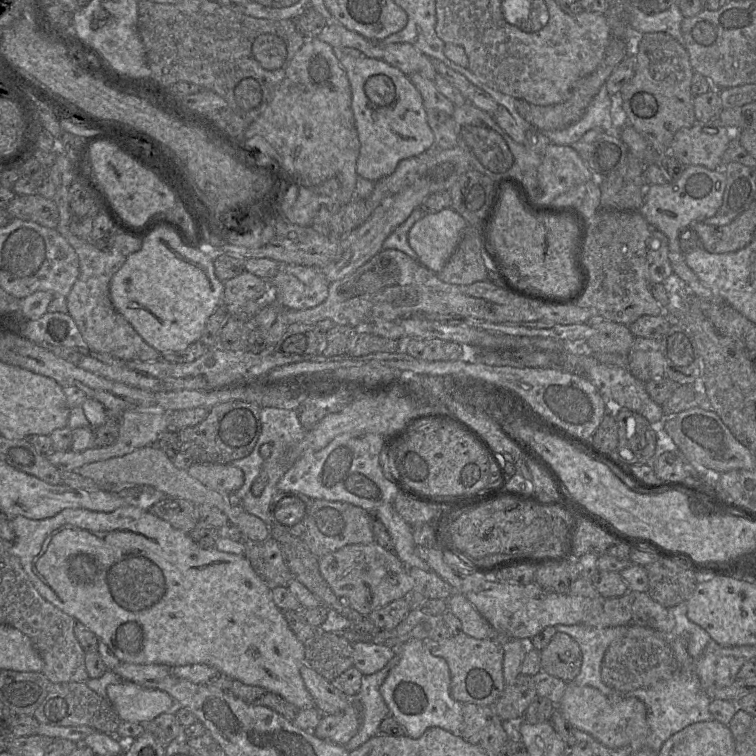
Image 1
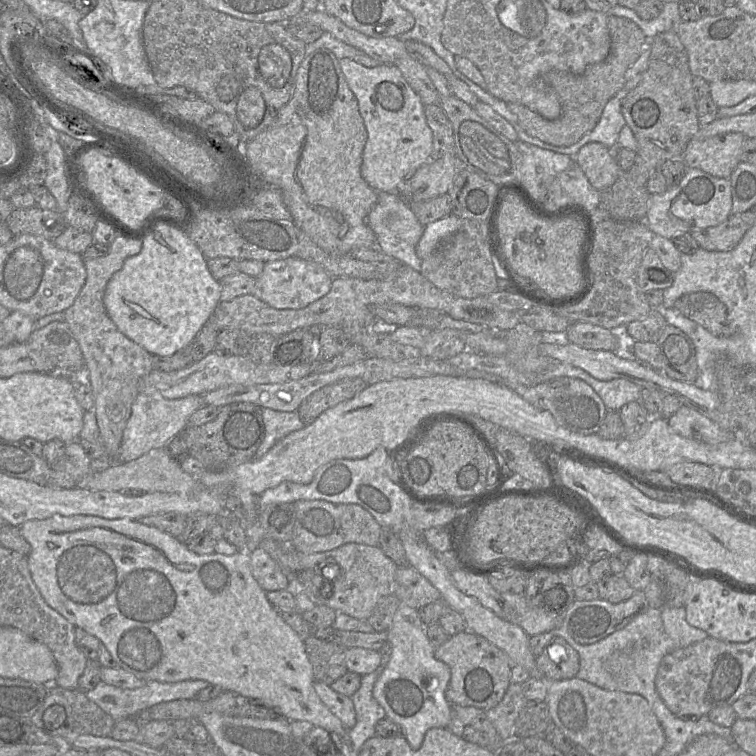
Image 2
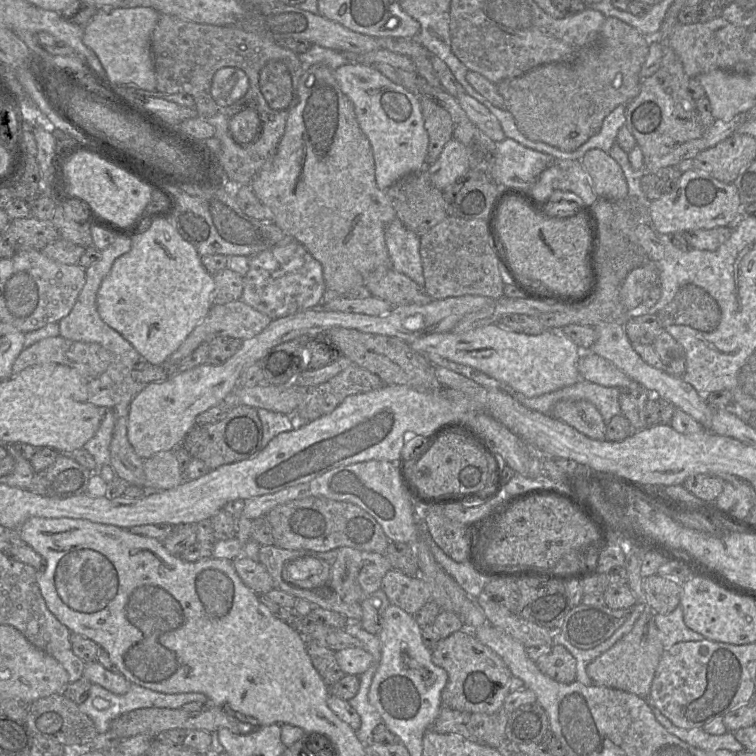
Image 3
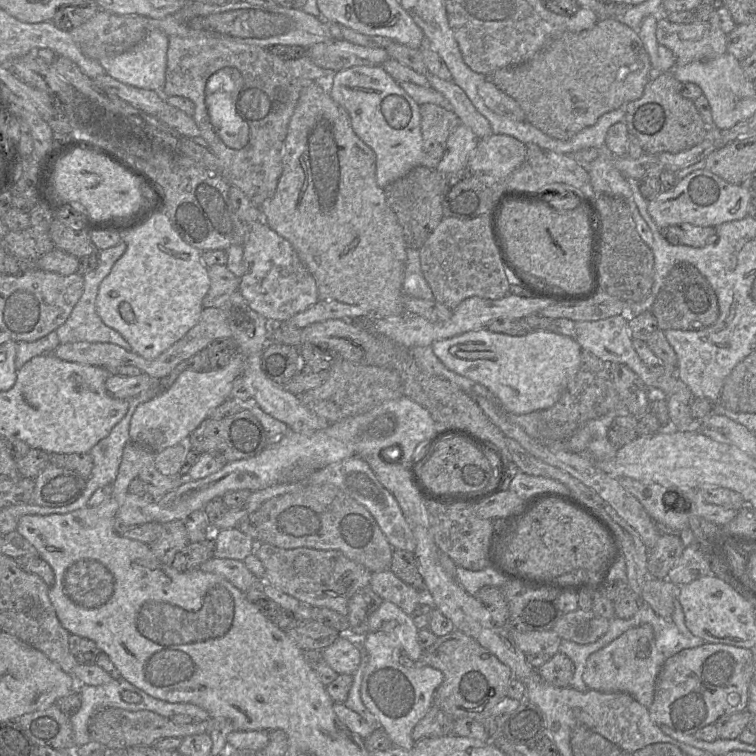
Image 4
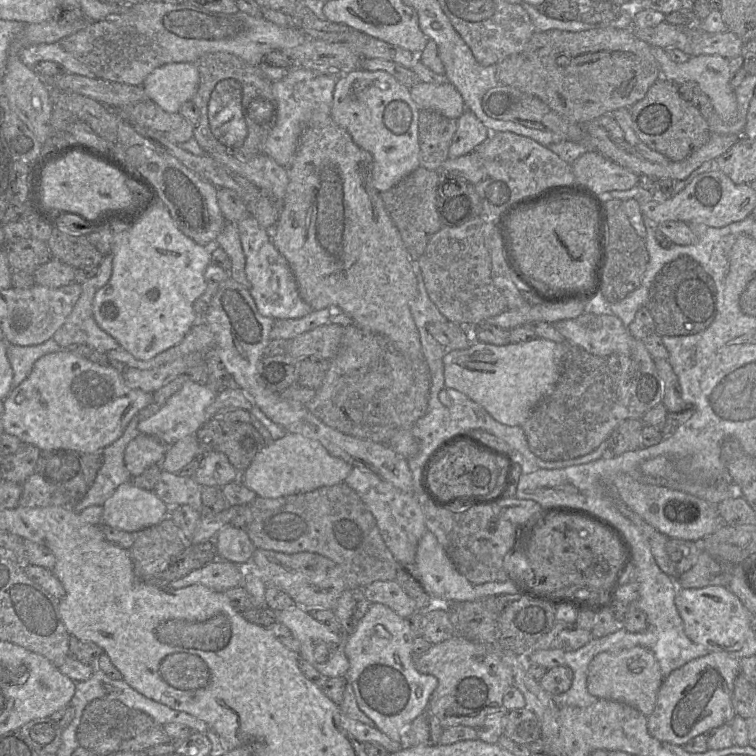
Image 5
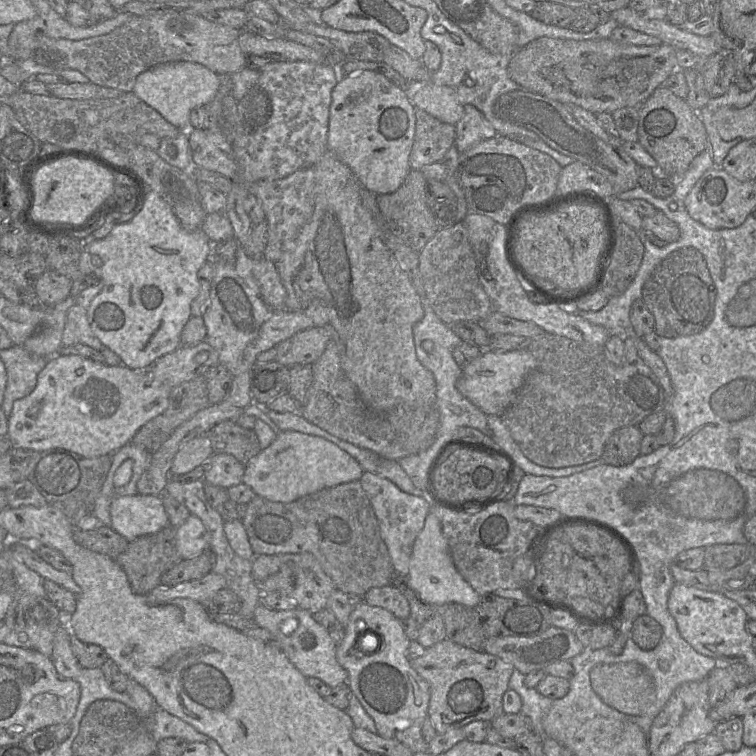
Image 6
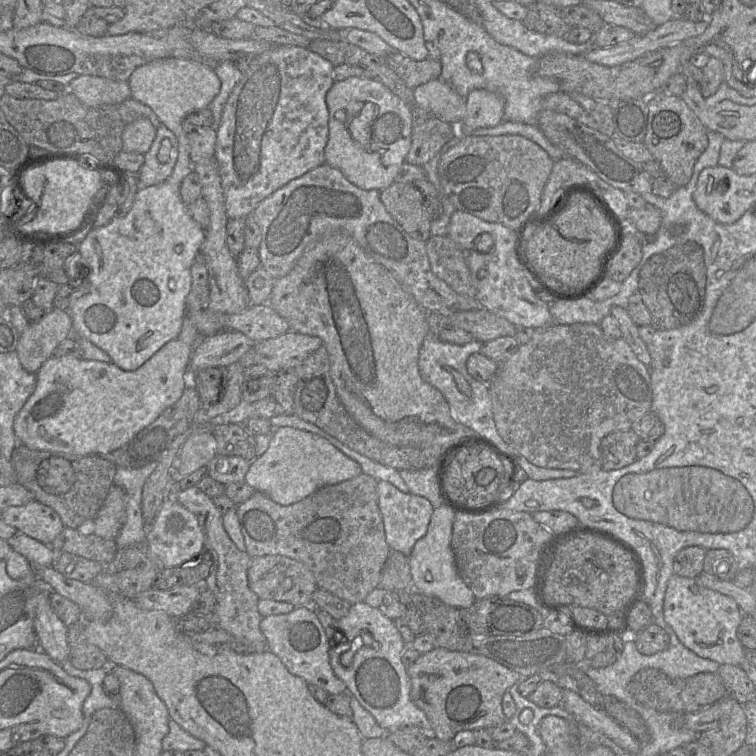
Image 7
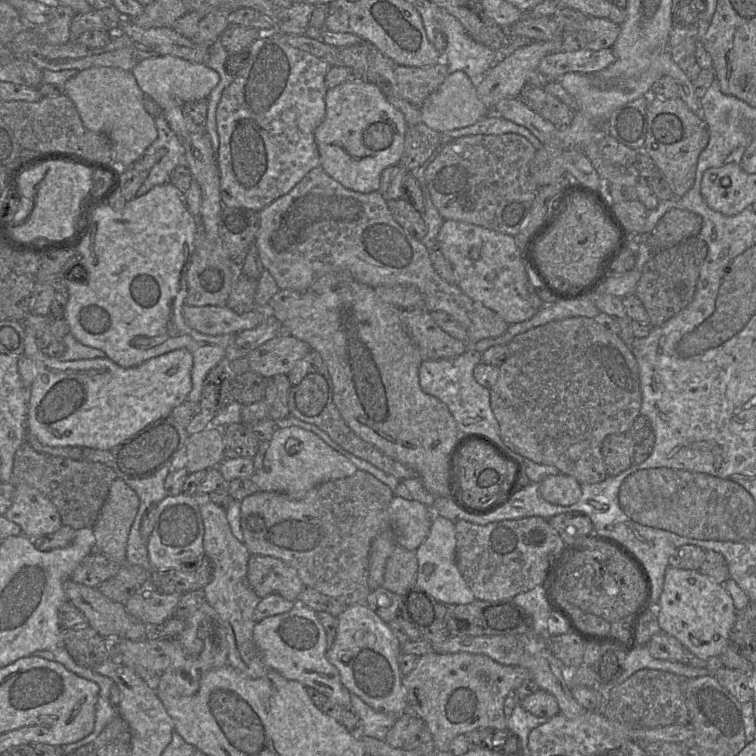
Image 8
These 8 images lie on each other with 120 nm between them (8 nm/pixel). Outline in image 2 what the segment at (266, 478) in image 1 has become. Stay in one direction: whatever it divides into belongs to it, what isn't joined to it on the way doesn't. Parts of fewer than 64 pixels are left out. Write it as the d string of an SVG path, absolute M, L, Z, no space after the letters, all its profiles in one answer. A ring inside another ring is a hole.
M263 407L261 413L264 422L264 438L253 459L261 458L277 441L290 432L304 427L296 411L283 412Z

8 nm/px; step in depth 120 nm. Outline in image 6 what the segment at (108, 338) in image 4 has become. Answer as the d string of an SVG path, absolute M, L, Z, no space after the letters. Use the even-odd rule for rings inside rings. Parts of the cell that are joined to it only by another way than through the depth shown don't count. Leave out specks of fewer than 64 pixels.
M100 281L84 289L76 298L74 304L67 311L65 327L62 335L62 346L85 344L97 351L102 350L104 344L93 333L88 318L87 309L93 298L100 293L103 285Z

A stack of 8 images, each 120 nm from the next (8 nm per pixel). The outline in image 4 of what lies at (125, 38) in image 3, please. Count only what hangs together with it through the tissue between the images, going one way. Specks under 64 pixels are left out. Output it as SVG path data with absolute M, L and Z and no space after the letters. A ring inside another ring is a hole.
M153 30L140 43L126 52L103 58L99 62L106 74L124 84L162 92L167 68L168 42L169 37L163 31Z

